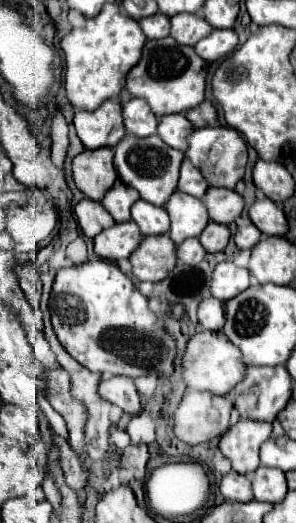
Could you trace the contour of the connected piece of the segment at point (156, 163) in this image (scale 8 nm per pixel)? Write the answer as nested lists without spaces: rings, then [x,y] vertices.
[[[126,134],[114,148],[114,166],[118,170],[120,180],[126,186],[132,186],[140,192],[140,198],[154,204],[164,206],[166,200],[172,196],[178,184],[178,170],[184,160],[184,154],[164,144],[156,134],[148,138],[138,138]]]

